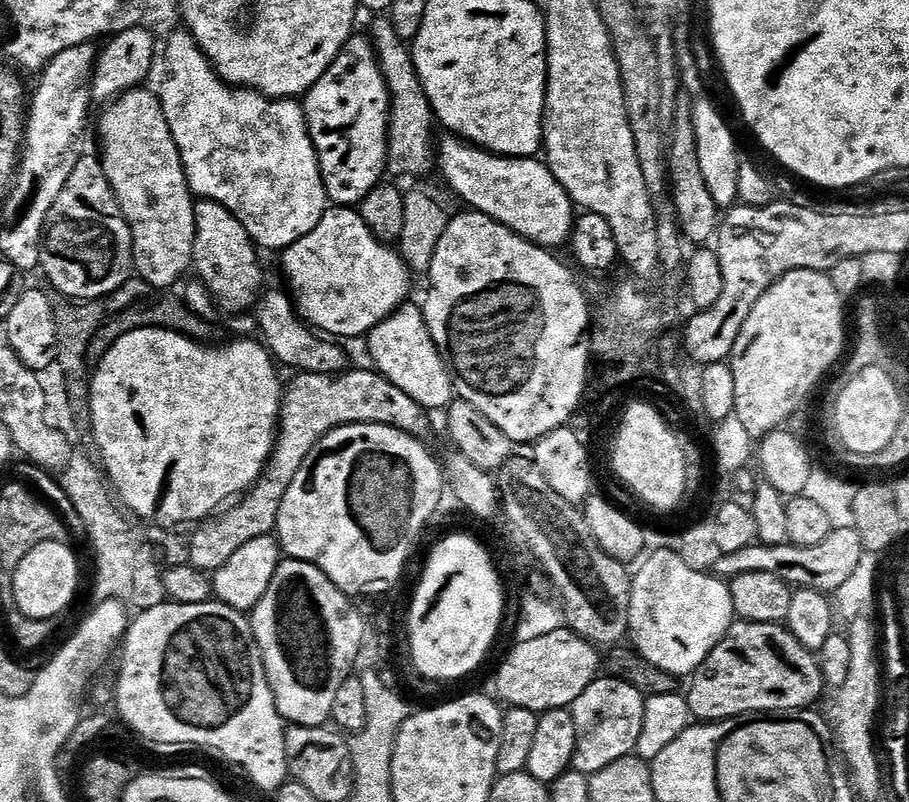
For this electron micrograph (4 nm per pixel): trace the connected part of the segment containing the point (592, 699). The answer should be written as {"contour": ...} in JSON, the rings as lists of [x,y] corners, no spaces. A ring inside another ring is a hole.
{"contour":[[[598,678],[582,692],[570,709],[576,727],[576,753],[572,759],[572,768],[588,777],[598,770],[610,766],[610,762],[618,762],[618,758],[626,758],[635,753],[638,746],[638,734],[642,734],[642,714],[646,697],[634,686],[621,680],[611,678]]]}

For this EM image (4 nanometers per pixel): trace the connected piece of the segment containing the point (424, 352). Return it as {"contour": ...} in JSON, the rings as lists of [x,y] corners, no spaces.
{"contour":[[[405,302],[391,312],[366,337],[368,352],[372,355],[375,371],[385,376],[398,390],[410,394],[414,402],[422,407],[435,410],[447,409],[454,399],[452,376],[448,372],[448,365],[444,363],[444,355],[438,350],[430,330],[426,326],[424,309],[419,303]]]}

